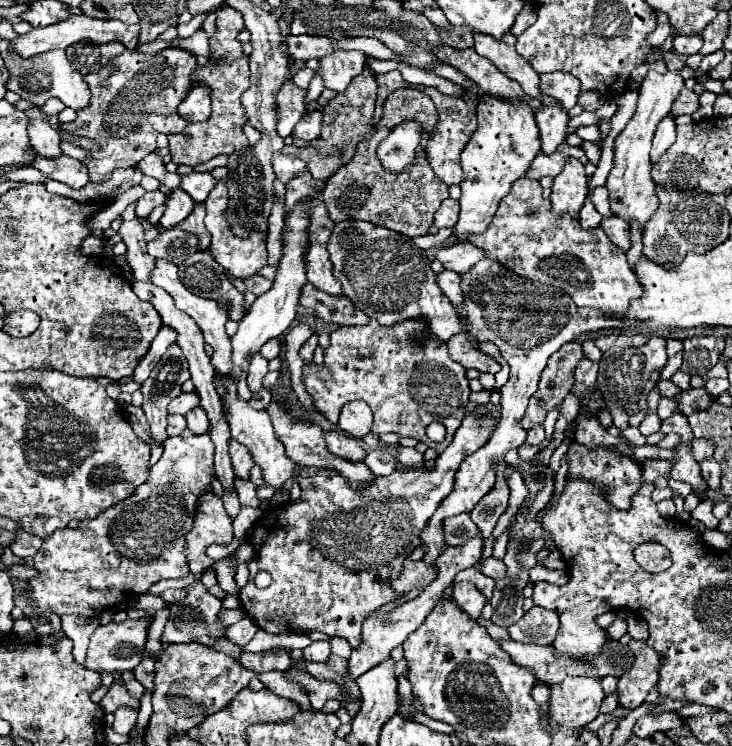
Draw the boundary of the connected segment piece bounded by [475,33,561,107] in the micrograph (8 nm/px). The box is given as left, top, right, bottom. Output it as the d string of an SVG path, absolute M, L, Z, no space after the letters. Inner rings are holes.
M475 33L475 51L495 63L495 67L499 67L499 71L503 71L509 79L519 81L519 85L529 97L541 99L541 103L549 107L561 105L555 99L539 95L539 73L523 57L517 55L515 37L511 33L503 35L503 39L491 39L491 35Z

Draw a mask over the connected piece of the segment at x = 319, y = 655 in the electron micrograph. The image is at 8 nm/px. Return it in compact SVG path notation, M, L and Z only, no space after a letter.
M313 641L309 647L303 649L303 659L307 661L325 661L331 655L329 641Z

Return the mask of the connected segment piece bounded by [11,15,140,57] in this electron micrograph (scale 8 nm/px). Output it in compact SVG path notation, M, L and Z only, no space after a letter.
M73 15L67 21L55 23L55 25L47 25L47 27L33 27L27 35L21 35L17 39L11 41L11 47L21 55L21 57L33 57L51 49L65 49L71 43L89 39L93 43L111 43L111 41L119 41L123 43L128 50L134 50L137 47L140 25L125 25L123 21L115 21L115 19L91 19L87 15Z

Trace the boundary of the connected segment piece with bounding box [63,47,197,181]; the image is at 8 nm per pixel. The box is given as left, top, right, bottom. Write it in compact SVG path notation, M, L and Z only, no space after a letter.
M173 47L155 55L125 51L97 73L85 75L93 95L91 103L77 111L75 121L63 123L63 129L81 137L91 137L101 145L101 151L91 153L89 161L85 161L91 181L107 179L111 171L119 167L135 167L143 157L155 151L157 133L171 135L189 125L189 121L179 115L177 107L191 91L195 69L197 61L193 53Z

